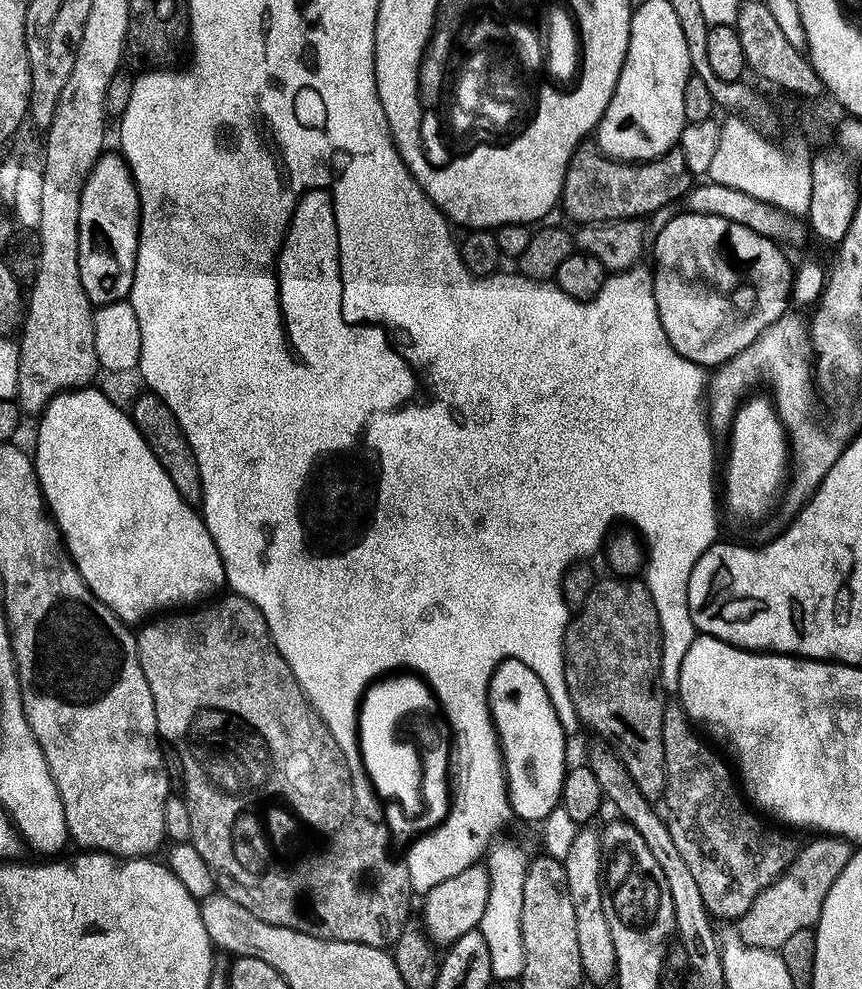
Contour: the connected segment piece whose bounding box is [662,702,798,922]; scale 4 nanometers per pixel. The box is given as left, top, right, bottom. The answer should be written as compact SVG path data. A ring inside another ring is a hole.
M678 702L665 703L663 811L670 838L678 846L678 854L682 854L690 874L694 874L709 913L736 922L754 906L754 898L788 869L796 857L798 843L794 837L779 832L784 831L779 827L767 828L759 820L761 817L746 803L729 761L707 748L699 735L684 707Z

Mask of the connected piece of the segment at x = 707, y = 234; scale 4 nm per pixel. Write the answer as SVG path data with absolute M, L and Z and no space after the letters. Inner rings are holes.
M681 211L679 215L670 217L661 226L660 233L656 236L656 249L652 252L653 258L656 259L656 268L654 267L652 272L654 302L658 306L658 318L662 322L662 330L666 330L666 338L670 342L670 346L674 346L674 350L678 350L678 354L682 354L682 358L700 365L705 370L712 370L727 362L734 354L746 350L746 346L750 346L750 342L754 342L754 338L758 338L758 334L762 334L762 330L766 330L773 322L782 318L789 311L794 268L793 265L788 265L788 260L784 257L783 250L780 249L783 247L769 236L758 234L741 224L734 224L725 216L694 214L686 211Z

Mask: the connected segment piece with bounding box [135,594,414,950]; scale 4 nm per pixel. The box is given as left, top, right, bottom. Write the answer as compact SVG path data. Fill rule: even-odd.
M228 594L225 600L218 601L213 608L204 607L208 606L184 610L179 614L161 615L145 623L139 629L141 632L135 633L138 662L142 662L142 674L146 674L146 682L154 698L156 730L165 741L184 740L182 753L187 765L186 801L191 821L190 843L194 850L198 850L198 854L202 854L202 862L206 862L206 866L218 881L219 891L238 902L240 906L244 906L262 922L289 927L290 930L301 931L302 934L313 935L318 939L365 943L366 946L391 949L409 923L408 899L413 899L414 893L407 867L403 863L396 864L395 858L392 857L387 830L380 828L384 826L377 821L366 818L366 814L362 814L362 810L356 804L346 758L338 742L334 742L324 719L308 703L308 698L300 689L300 684L296 681L286 658L282 658L282 654L276 648L262 613L246 597L235 594Z

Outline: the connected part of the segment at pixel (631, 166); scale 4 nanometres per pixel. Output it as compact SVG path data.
M581 146L564 175L562 208L581 224L606 224L609 220L645 218L667 204L683 201L694 186L694 177L686 158L673 150L653 160L629 162L612 160L595 146Z

